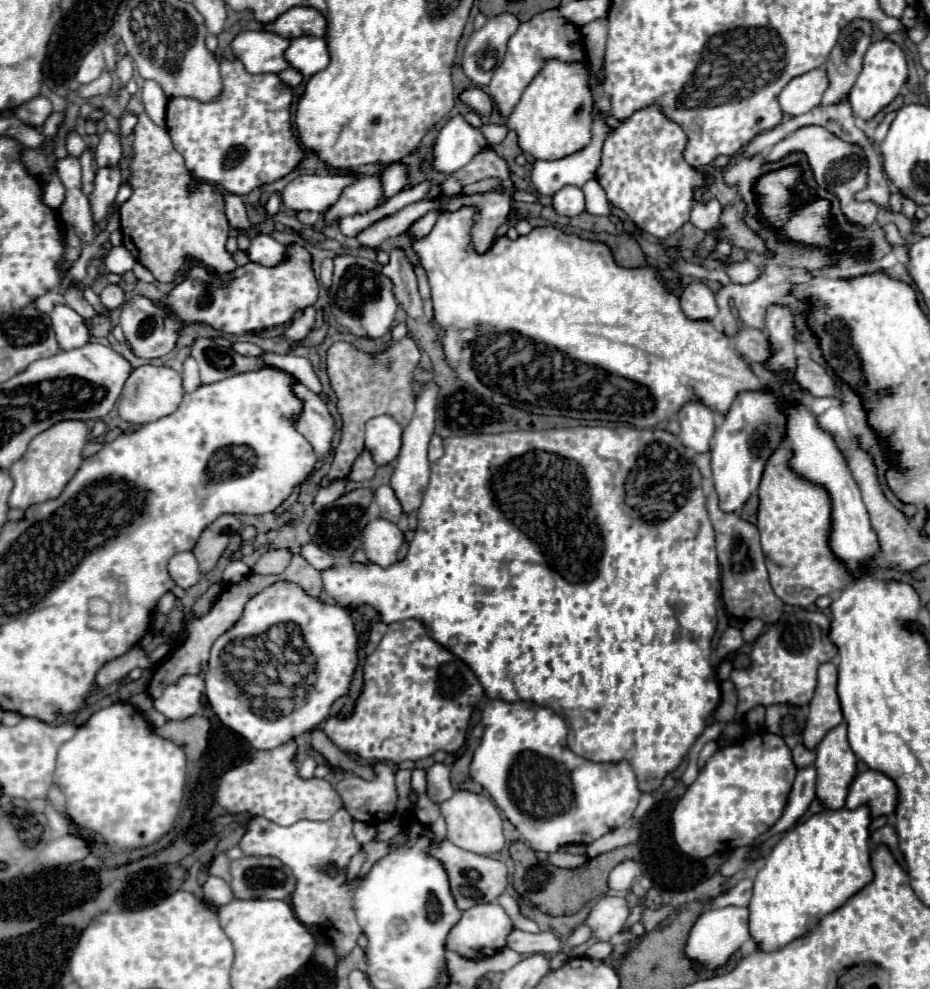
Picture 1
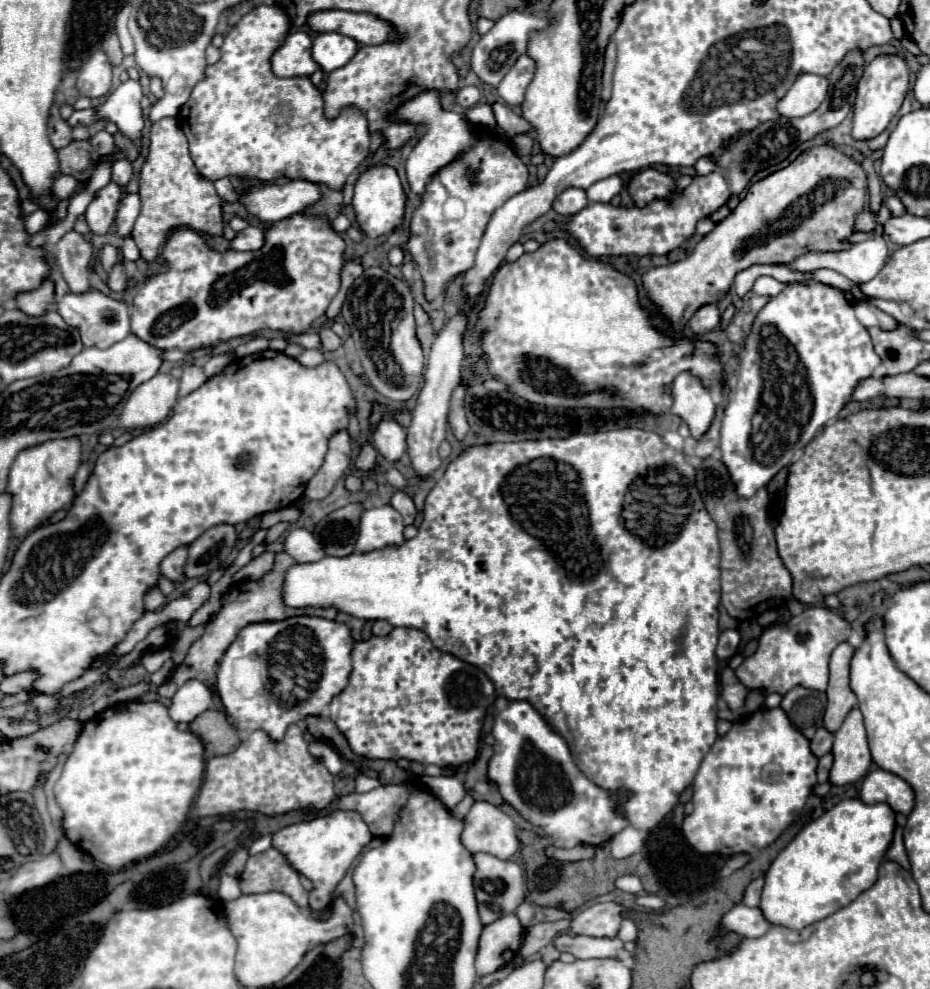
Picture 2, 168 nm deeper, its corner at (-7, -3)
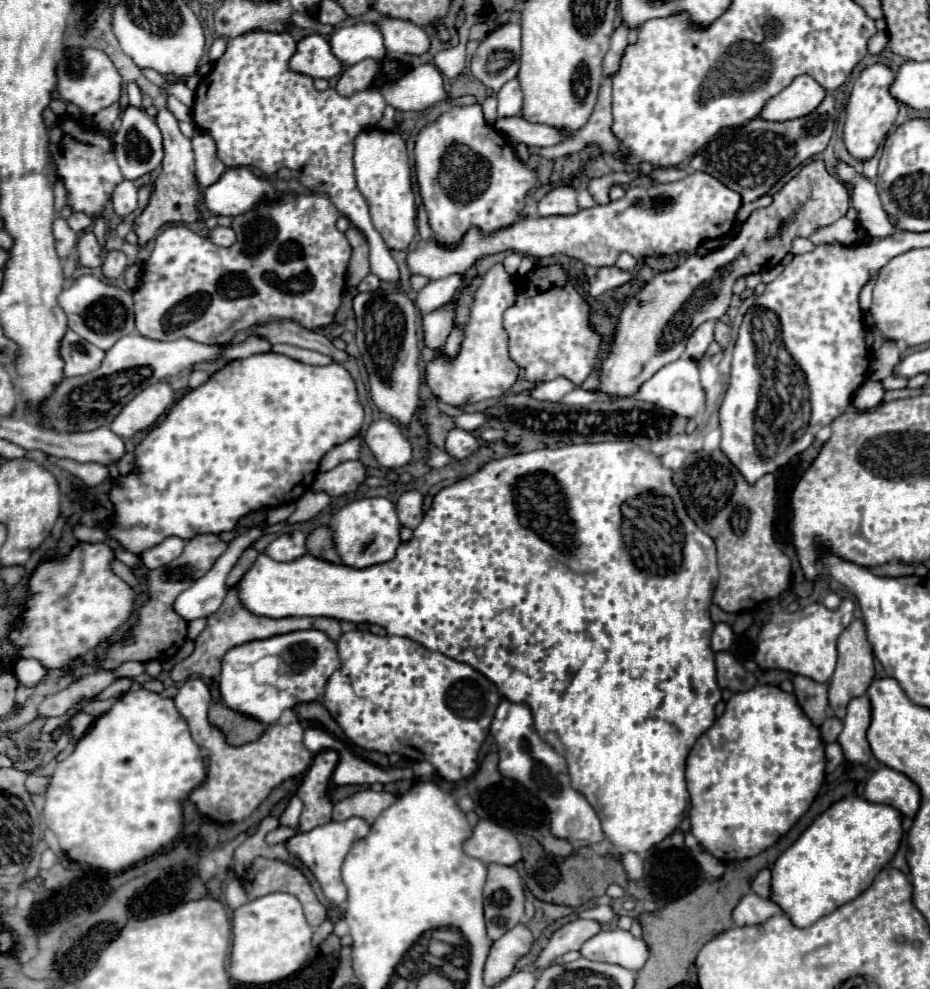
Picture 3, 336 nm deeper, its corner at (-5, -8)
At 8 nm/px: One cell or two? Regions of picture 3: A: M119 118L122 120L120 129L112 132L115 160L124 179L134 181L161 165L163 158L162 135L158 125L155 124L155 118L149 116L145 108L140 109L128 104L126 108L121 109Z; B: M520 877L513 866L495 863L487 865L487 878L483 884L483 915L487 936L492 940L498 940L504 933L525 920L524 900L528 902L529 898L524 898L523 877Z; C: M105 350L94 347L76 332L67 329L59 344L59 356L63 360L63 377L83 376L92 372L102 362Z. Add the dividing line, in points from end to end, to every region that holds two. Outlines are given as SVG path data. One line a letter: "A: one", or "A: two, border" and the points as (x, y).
A: one
B: one
C: one

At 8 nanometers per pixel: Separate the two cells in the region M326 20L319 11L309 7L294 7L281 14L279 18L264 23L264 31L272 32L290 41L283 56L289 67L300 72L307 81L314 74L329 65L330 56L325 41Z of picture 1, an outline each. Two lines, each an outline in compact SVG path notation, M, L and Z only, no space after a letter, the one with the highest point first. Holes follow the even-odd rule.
M294 7L279 18L264 23L264 31L292 40L299 36L324 37L326 20L319 11L309 7Z
M308 35L292 38L283 56L289 67L300 72L305 81L324 70L330 61L325 37Z

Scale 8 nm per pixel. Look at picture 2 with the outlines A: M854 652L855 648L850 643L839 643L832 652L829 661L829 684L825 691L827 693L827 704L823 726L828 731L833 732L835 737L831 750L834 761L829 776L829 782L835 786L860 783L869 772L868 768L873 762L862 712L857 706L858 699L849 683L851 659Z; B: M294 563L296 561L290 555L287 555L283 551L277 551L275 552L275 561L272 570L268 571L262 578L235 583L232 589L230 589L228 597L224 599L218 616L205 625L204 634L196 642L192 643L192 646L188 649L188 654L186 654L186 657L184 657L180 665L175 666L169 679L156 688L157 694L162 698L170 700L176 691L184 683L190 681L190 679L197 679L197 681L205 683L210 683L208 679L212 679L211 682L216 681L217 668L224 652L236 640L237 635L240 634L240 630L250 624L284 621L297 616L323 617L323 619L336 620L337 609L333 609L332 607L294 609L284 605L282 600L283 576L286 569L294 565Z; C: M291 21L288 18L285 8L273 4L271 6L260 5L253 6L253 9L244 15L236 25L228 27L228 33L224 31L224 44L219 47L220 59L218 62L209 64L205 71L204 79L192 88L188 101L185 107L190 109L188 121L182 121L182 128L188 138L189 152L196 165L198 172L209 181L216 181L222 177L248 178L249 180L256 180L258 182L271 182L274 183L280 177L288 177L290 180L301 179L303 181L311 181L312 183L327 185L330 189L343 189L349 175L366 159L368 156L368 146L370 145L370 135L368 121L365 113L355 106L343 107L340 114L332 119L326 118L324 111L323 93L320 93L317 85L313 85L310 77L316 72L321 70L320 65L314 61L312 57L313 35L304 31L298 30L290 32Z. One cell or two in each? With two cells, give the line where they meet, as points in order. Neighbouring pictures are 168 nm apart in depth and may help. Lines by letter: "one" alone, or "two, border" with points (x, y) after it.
A: two, border (856, 706), (845, 715), (841, 725), (833, 732)
B: one
C: two, border (290, 32), (271, 55), (271, 69), (278, 76), (304, 75), (309, 77)

